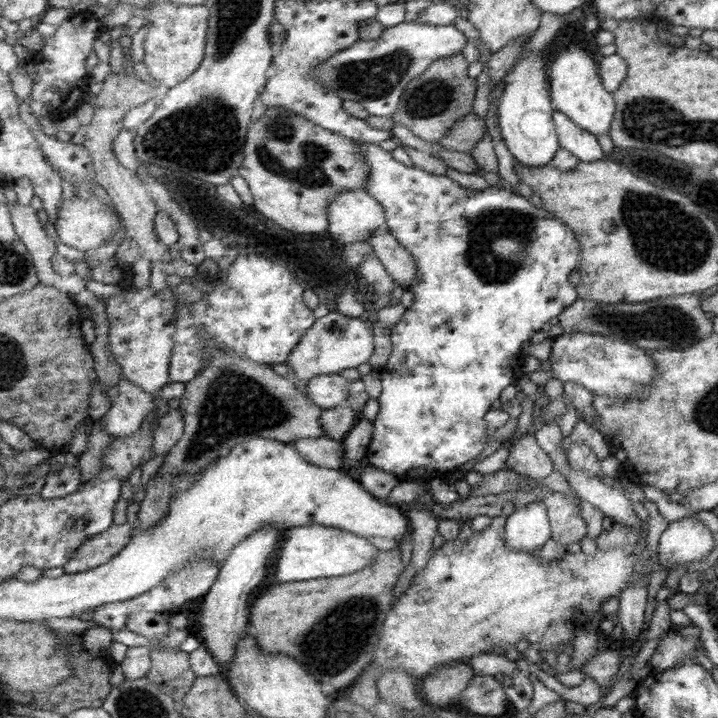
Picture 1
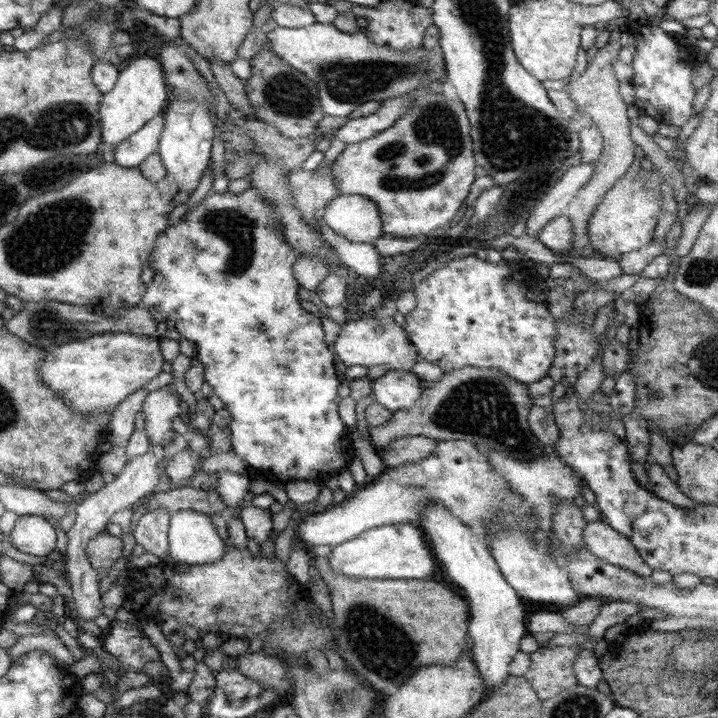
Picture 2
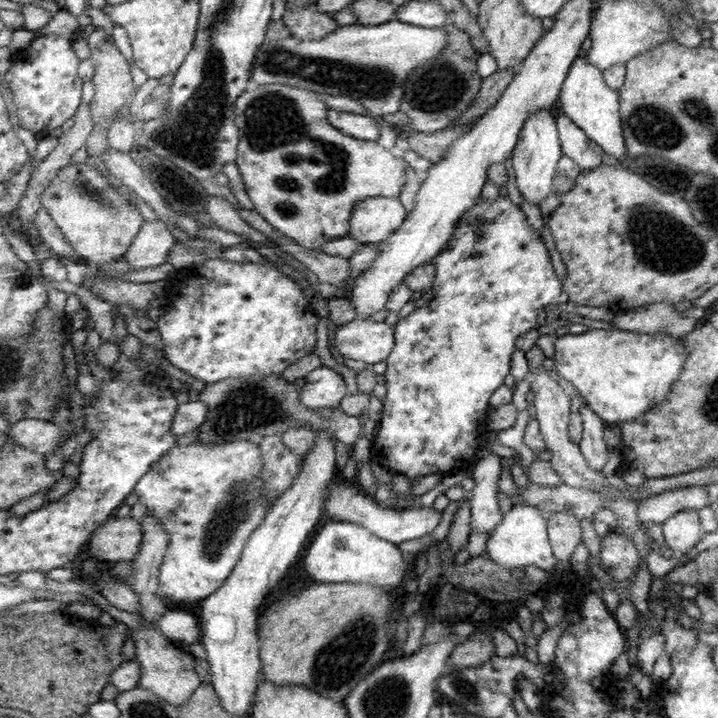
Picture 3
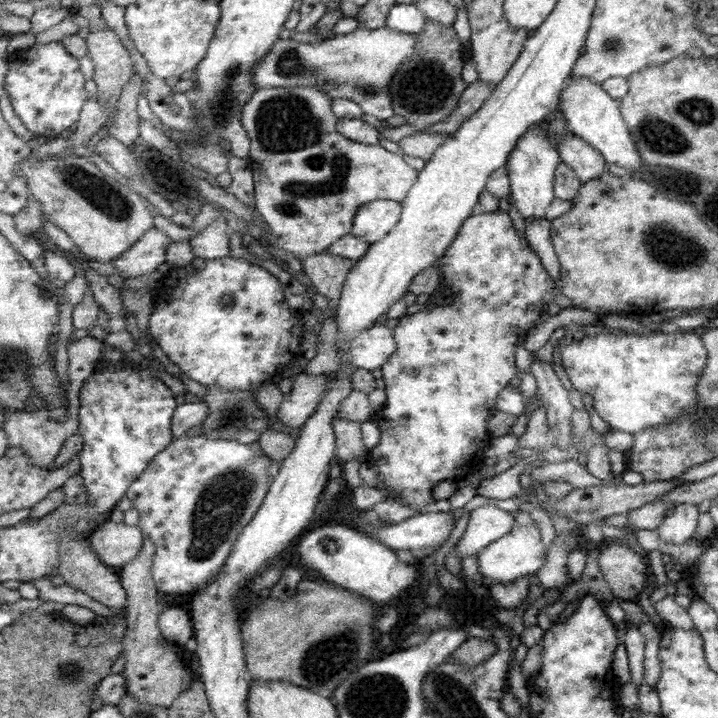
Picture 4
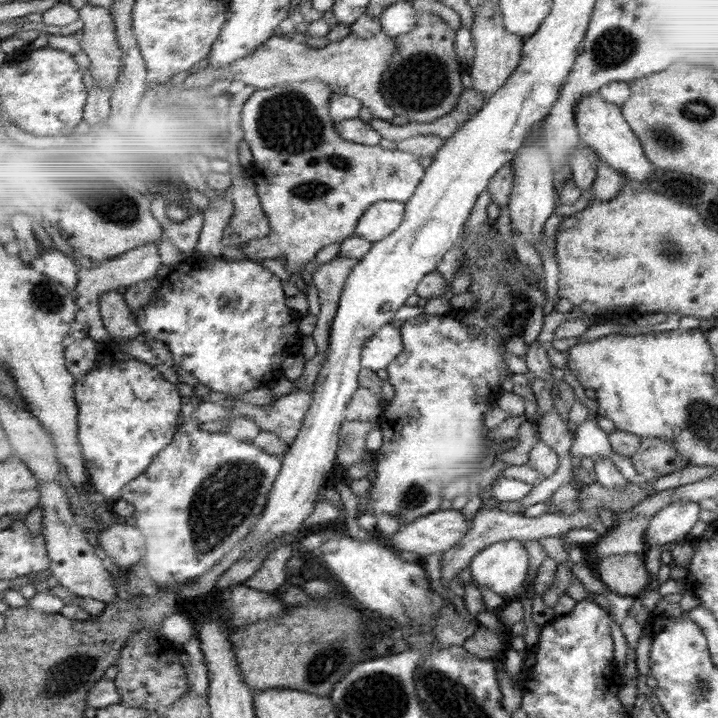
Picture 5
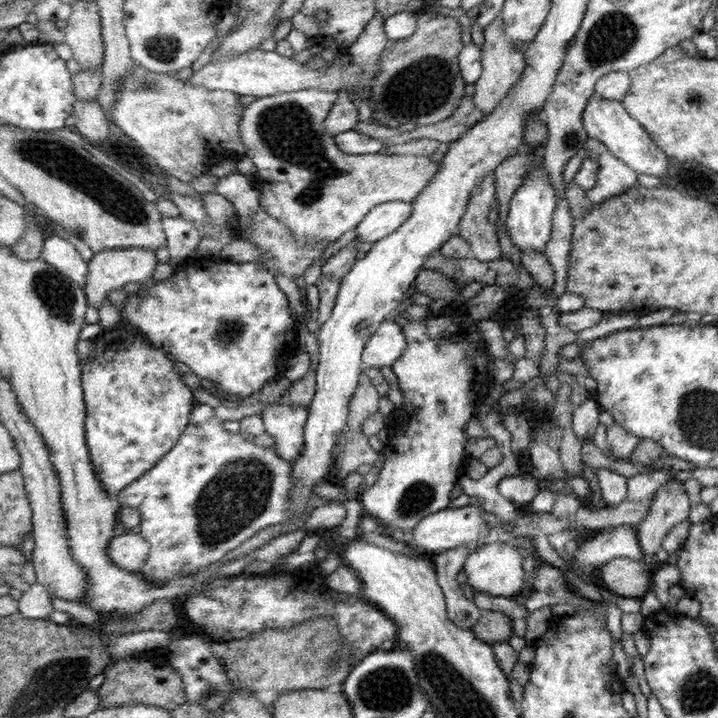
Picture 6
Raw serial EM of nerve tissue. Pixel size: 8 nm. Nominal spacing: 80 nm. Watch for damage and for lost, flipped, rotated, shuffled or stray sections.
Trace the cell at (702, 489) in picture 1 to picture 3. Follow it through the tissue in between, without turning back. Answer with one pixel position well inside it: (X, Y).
(657, 509)

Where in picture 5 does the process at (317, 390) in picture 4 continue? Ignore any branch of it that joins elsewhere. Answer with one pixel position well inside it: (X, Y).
(285, 419)

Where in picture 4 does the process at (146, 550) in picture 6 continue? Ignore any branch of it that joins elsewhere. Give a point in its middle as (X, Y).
(117, 544)

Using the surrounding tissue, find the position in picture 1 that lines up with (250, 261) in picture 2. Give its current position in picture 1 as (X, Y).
(467, 261)

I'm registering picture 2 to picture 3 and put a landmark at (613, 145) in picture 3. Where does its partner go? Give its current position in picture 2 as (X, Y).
(102, 149)

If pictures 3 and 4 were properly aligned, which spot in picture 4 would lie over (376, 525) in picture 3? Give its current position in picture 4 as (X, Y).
(369, 529)

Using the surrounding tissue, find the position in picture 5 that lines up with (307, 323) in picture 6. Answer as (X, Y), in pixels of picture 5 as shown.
(307, 323)

